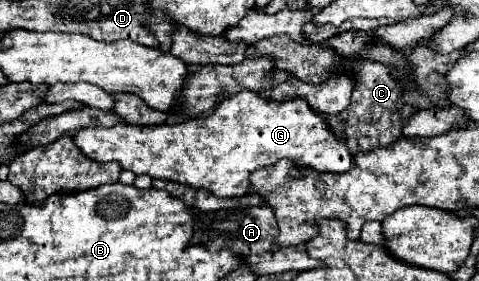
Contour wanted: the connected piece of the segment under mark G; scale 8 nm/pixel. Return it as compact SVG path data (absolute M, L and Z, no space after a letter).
M247 89L223 99L207 117L201 115L187 123L87 127L77 131L73 141L93 161L119 161L123 169L135 175L147 173L155 179L169 179L195 189L205 187L219 197L245 195L251 187L249 175L283 157L323 173L345 173L351 169L353 159L347 137L335 135L327 127L325 117L313 111L305 99L293 97L277 103Z

